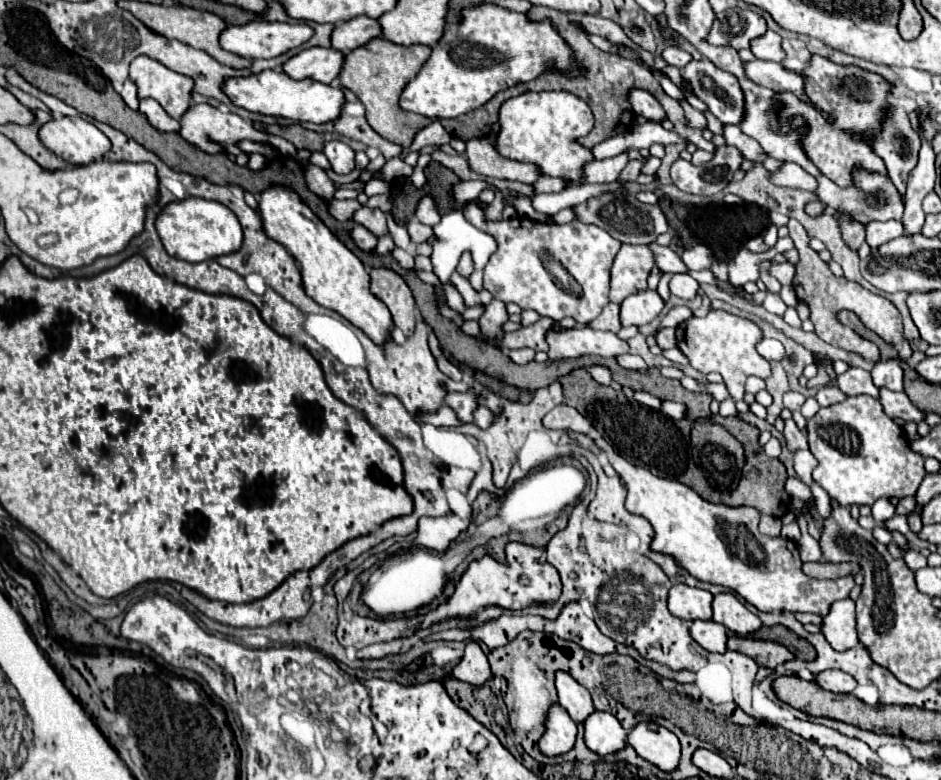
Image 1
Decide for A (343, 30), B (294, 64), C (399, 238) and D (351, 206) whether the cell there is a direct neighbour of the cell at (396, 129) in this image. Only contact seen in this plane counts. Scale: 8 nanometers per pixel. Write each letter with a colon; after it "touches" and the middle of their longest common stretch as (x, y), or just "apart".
A: touches (362, 45)
B: touches (341, 66)
C: apart
D: apart

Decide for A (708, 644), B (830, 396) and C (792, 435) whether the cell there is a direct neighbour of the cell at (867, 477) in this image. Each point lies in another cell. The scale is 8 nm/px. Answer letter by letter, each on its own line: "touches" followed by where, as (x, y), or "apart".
A: apart
B: touches (834, 403)
C: touches (806, 437)

